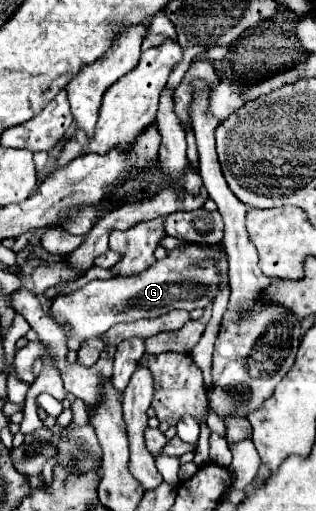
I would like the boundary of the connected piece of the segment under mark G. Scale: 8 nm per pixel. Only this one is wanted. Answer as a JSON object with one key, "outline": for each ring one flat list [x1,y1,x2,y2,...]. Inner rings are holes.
{"outline":[[188,246,170,250,168,258,158,260,154,266,150,266,150,270,144,270,138,276,92,280,70,294,60,294,54,298,48,314,66,336,84,342,88,338,102,336,108,328,120,322,156,318,176,308,188,312,194,308,204,308,216,296,216,288,218,288,216,268,208,250]]}

